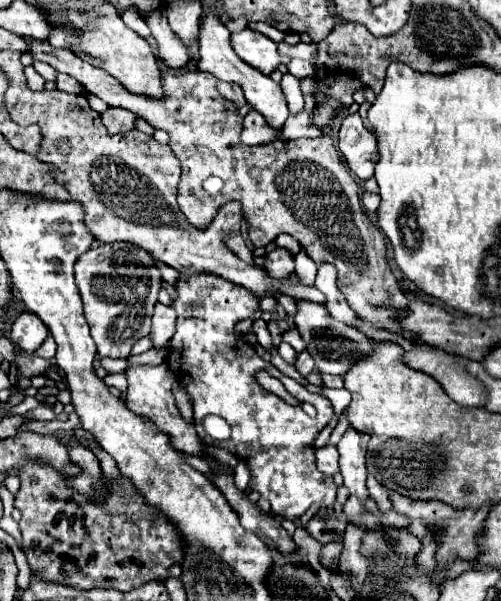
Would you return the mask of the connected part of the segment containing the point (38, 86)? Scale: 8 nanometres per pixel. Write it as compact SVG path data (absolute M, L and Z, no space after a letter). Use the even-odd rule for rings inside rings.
M33 65L30 67L25 67L24 73L26 76L27 85L30 89L33 91L40 91L44 89L45 80L35 71ZM31 71L32 73L29 74Z

